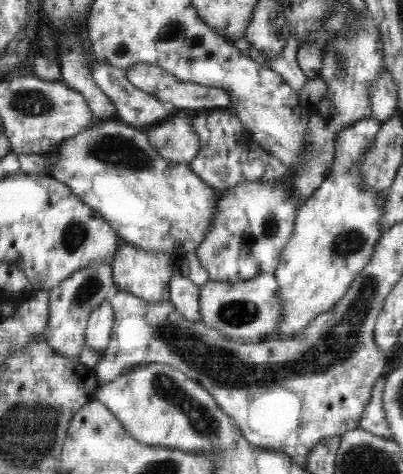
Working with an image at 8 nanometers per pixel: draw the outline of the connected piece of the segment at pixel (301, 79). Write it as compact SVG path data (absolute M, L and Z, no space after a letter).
M291 35L290 39L286 41L286 47L282 50L280 57L271 59L266 63L269 68L282 75L284 81L298 93L306 81L306 76L297 60L299 45L298 39Z

